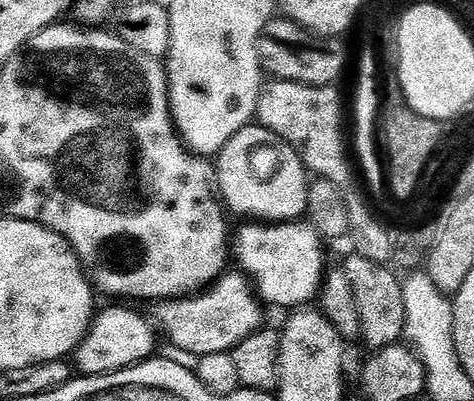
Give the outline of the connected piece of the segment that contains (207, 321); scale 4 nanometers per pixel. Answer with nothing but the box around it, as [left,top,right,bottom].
[160,272,264,358]

